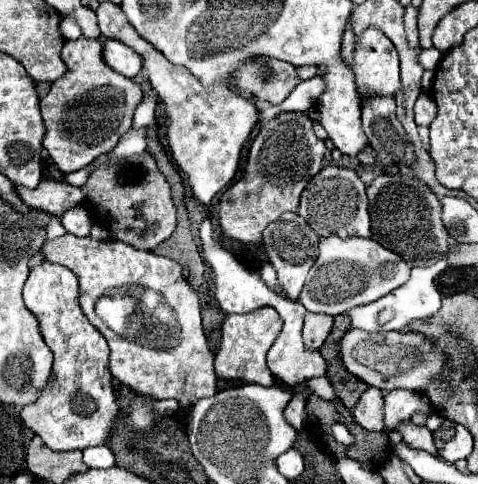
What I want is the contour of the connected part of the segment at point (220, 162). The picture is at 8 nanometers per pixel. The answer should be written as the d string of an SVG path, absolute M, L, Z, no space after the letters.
M104 1L96 9L96 15L104 37L118 39L138 51L138 55L142 55L142 67L148 75L148 81L158 97L164 101L170 117L168 145L172 159L184 171L194 197L208 205L210 199L218 191L222 191L236 175L242 147L248 141L254 125L260 121L256 115L256 105L238 95L236 89L228 89L224 85L212 85L208 89L202 87L200 81L186 67L170 63L158 49L142 39L128 23L120 5Z

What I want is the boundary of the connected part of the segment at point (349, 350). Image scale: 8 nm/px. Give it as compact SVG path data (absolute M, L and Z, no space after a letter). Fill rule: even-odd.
M350 329L338 343L338 353L342 355L342 365L358 375L366 385L378 387L382 391L410 389L424 391L432 381L438 381L444 365L444 355L434 351L430 343L412 331L388 331L386 335Z

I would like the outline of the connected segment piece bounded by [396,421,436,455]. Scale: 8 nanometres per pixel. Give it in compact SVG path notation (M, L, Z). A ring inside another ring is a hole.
M412 421L410 423L402 423L396 427L396 431L402 435L402 441L408 443L414 449L422 449L428 451L432 455L436 455L436 447L434 447L434 439L428 427L418 427Z

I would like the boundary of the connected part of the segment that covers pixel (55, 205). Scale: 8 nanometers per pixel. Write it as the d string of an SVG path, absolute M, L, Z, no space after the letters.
M42 179L36 189L26 189L26 187L14 187L14 189L18 191L18 197L26 205L48 211L52 215L62 215L66 209L84 203L82 189L72 187L64 181Z

